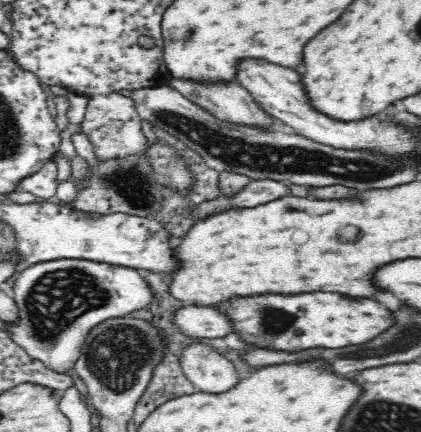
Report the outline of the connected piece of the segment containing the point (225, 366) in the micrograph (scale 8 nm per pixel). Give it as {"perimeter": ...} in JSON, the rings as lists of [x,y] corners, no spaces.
{"perimeter":[[[188,343],[182,347],[178,361],[188,381],[194,383],[200,393],[224,393],[242,379],[236,367],[212,345]]]}

